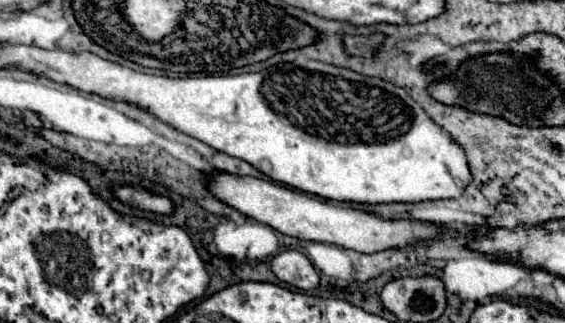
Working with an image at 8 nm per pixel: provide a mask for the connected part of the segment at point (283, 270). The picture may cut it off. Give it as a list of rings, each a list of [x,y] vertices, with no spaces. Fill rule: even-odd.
[[[282,251],[272,259],[272,267],[274,267],[274,275],[284,281],[290,283],[298,289],[314,289],[320,283],[320,277],[314,269],[314,265],[308,261],[308,257],[300,251]]]

